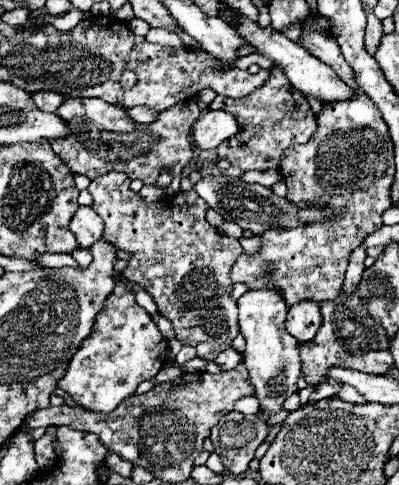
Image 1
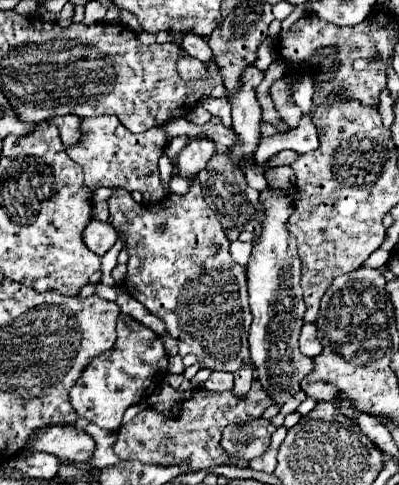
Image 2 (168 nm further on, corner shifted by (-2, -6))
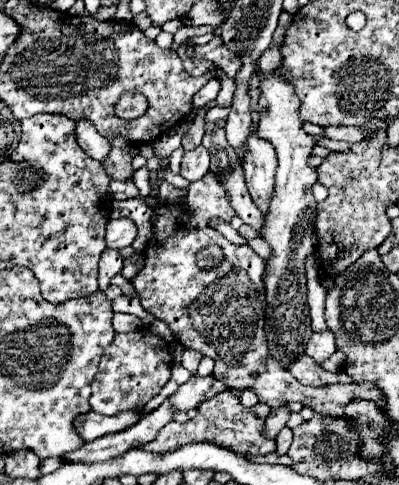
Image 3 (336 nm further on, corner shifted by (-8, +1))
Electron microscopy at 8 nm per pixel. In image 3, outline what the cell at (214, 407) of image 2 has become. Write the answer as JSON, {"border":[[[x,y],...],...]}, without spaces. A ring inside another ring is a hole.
{"border":[[[232,390],[220,392],[218,396],[204,400],[198,408],[196,408],[196,416],[190,418],[188,422],[180,424],[180,422],[168,422],[156,436],[156,440],[138,446],[140,450],[148,450],[148,452],[166,452],[166,450],[176,450],[180,446],[192,444],[192,442],[210,442],[222,448],[228,448],[232,452],[240,452],[240,454],[248,454],[248,456],[260,456],[260,454],[268,454],[272,450],[276,450],[274,440],[264,440],[264,436],[260,436],[260,428],[264,426],[264,420],[268,418],[268,404],[258,402],[252,408],[246,408],[240,404],[240,400],[234,396]]]}

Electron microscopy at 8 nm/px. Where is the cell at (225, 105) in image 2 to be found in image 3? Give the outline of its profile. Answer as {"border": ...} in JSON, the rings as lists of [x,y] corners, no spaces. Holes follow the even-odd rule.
{"border":[[[218,78],[208,80],[208,84],[194,96],[194,106],[200,108],[200,106],[204,106],[204,104],[210,104],[212,100],[216,100],[218,92],[220,92],[220,82],[218,82]]]}

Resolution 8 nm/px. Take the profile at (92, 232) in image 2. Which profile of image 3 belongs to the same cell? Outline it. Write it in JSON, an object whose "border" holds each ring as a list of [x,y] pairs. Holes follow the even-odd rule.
{"border":[[[110,218],[106,224],[106,248],[120,250],[136,238],[136,226],[130,218]]]}

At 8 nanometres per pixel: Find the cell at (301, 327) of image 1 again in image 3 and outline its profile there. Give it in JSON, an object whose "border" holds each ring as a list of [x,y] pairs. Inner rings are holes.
{"border":[[[322,330],[322,332],[314,332],[310,342],[306,344],[306,354],[312,356],[318,364],[322,360],[326,360],[332,352],[334,352],[334,336],[330,330]]]}

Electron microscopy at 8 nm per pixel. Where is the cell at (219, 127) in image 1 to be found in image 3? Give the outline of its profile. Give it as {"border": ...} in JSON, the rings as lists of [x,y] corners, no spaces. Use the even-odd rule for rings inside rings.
{"border":[[[202,144],[194,150],[184,152],[182,156],[182,176],[190,182],[200,180],[208,172],[208,166],[210,166],[210,152]]]}

